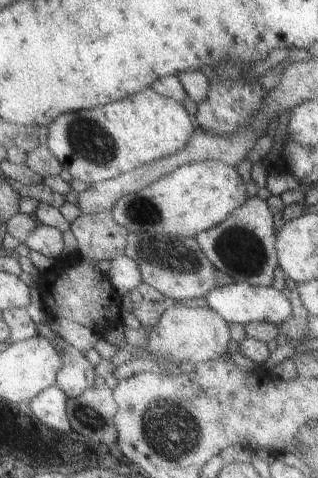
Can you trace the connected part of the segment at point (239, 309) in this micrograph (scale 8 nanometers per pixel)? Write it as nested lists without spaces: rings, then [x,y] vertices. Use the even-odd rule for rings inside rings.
[[[240,282],[225,286],[216,285],[204,296],[204,302],[227,323],[238,322],[238,324],[244,325],[256,321],[279,325],[283,320],[288,320],[292,314],[288,298],[272,286],[250,286]]]

